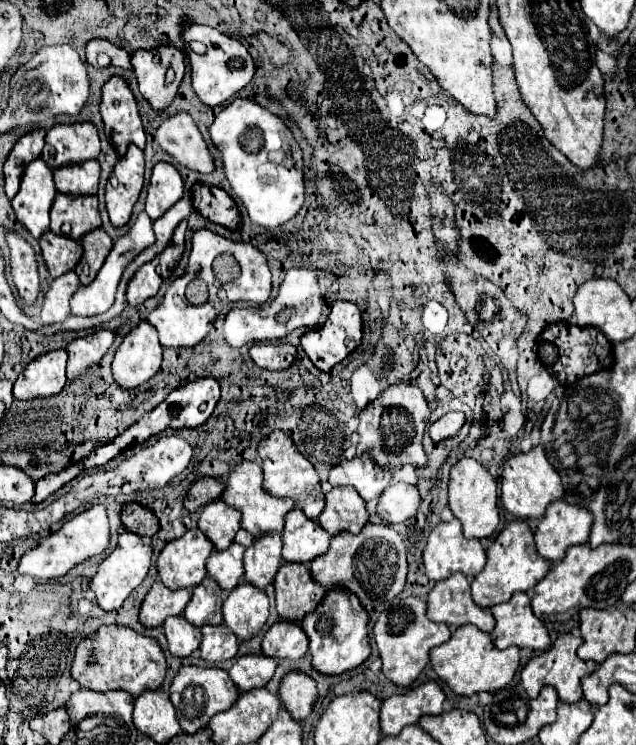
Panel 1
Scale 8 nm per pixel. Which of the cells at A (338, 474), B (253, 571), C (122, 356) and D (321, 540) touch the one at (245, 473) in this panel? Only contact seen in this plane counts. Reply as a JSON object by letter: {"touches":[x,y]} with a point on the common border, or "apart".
{"A":"apart","B":{"touches":[267,532]},"C":"apart","D":{"touches":[285,517]}}

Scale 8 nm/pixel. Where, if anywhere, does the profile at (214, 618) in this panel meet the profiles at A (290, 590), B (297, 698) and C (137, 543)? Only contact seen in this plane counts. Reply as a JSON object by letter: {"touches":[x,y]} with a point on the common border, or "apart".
{"A":"apart","B":"apart","C":"apart"}

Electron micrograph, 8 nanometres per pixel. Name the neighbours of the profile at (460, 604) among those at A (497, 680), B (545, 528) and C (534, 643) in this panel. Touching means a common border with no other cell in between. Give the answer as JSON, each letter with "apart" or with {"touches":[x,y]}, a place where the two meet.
{"A":{"touches":[474,627]},"B":"apart","C":{"touches":[494,620]}}

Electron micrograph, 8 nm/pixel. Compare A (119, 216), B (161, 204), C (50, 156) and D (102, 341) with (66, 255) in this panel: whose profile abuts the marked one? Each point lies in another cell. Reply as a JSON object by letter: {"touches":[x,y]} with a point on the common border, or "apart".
{"A":"apart","B":"apart","C":"apart","D":"apart"}

